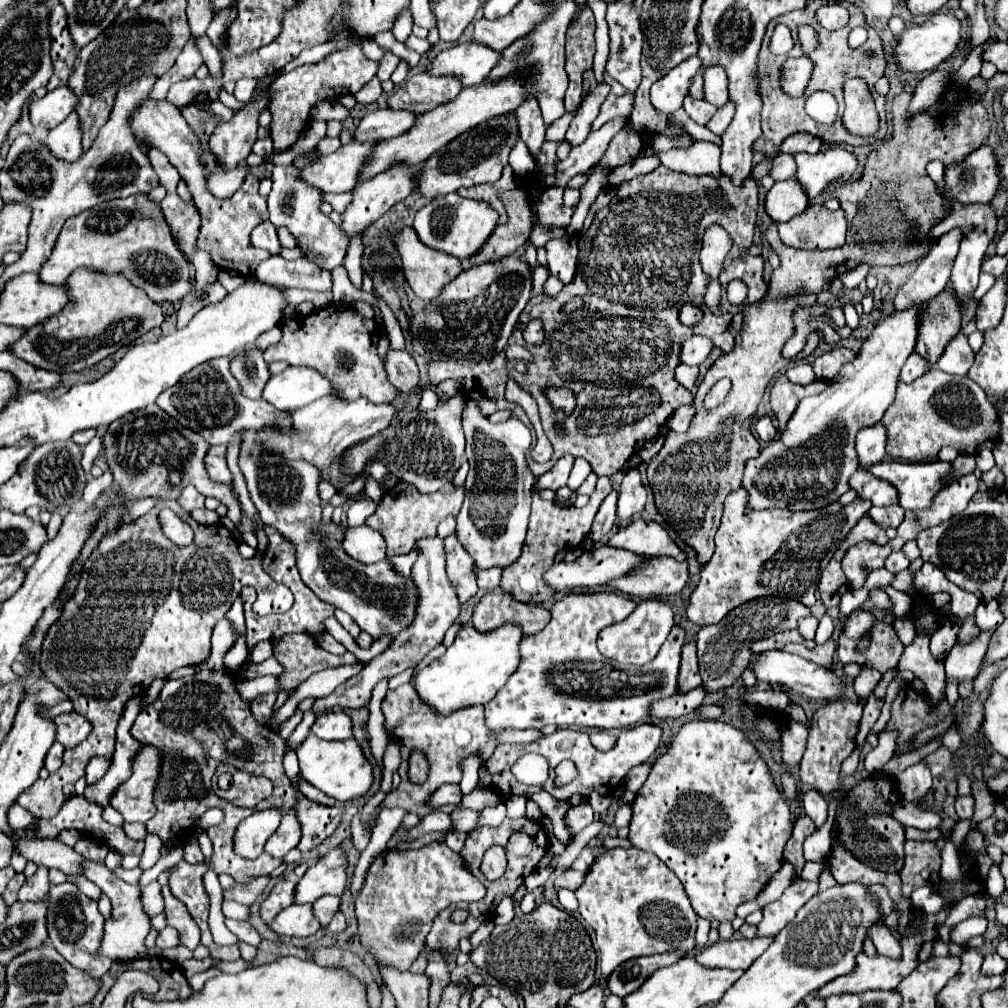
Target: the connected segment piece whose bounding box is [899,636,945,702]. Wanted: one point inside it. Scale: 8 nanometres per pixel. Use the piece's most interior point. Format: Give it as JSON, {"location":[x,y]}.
{"location":[916,657]}

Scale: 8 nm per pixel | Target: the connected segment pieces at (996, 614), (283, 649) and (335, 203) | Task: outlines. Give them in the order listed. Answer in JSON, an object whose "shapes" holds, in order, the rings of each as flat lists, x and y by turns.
{"shapes":[[[997,600,981,602,975,610,975,618,981,630,995,630,1003,622,1003,614,997,610]],[[287,634,272,640,272,644,275,658,285,666,285,674,281,676,281,686,285,690,293,690,315,672,358,662,349,651,337,656,319,648,307,634]],[[325,193,323,201,331,204,333,209,342,214,352,200,352,193]]]}

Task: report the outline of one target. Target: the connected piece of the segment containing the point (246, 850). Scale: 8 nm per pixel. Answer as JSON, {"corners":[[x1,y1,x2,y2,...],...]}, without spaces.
{"corners":[[263,810,255,812,239,824,239,832,235,832,235,854,241,858,257,858,263,852,267,838,277,830,281,822,281,812]]}

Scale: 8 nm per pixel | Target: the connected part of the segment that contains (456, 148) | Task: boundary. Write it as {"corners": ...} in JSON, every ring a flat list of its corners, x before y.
{"corners":[[513,112,481,122,479,126,467,130,465,134,461,134,459,138,455,138,453,142,449,142,445,148,441,148,423,162,419,174,421,194,427,198,437,198,457,192,463,186,469,188,481,182,495,182,501,176,501,170,507,164,509,152,517,140,519,140,517,118]]}

